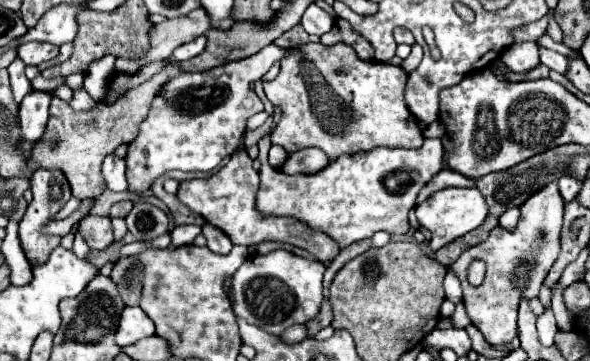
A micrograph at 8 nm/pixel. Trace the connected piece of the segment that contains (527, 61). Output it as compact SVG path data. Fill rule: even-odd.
M518 42L506 48L500 56L502 64L512 72L528 72L540 64L536 42Z

